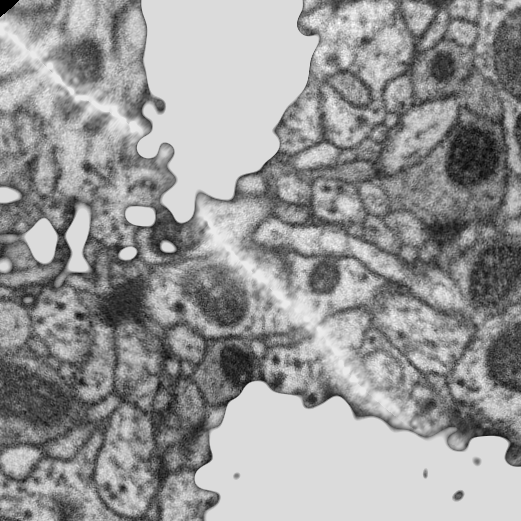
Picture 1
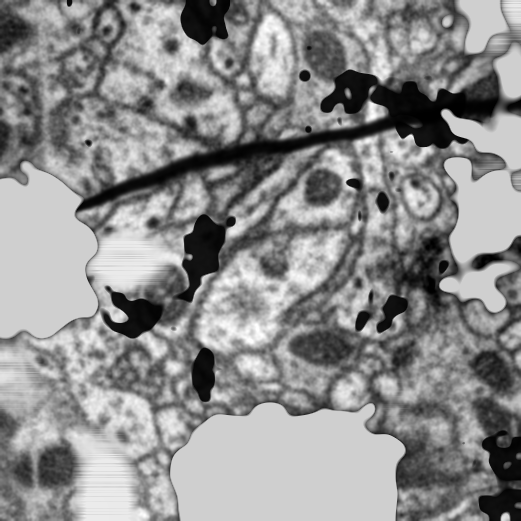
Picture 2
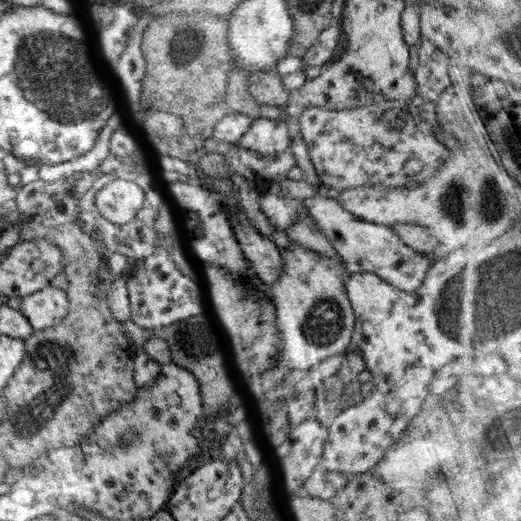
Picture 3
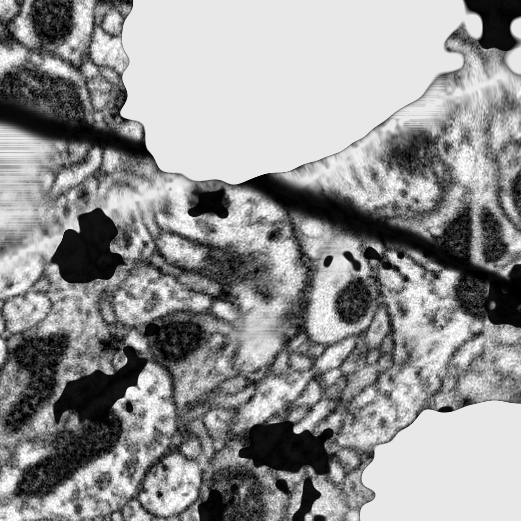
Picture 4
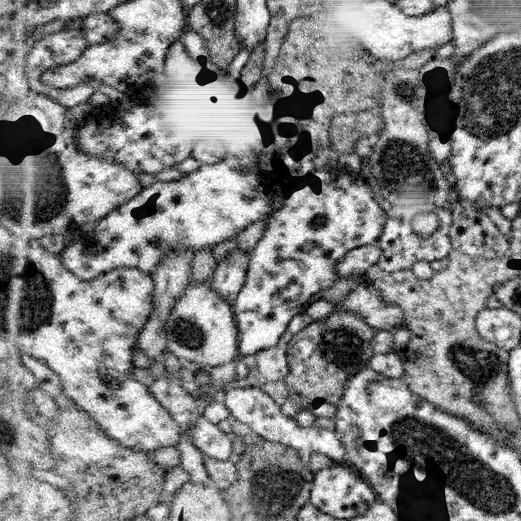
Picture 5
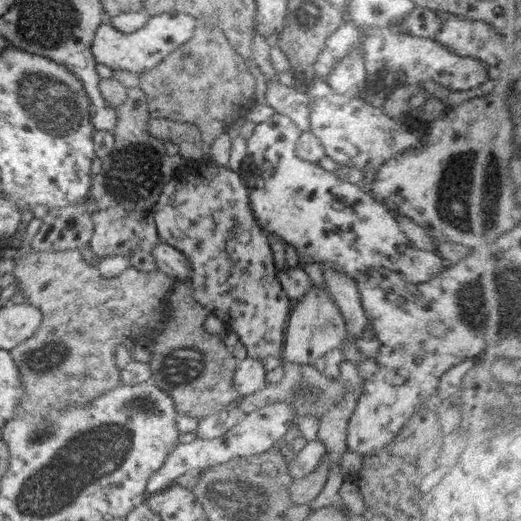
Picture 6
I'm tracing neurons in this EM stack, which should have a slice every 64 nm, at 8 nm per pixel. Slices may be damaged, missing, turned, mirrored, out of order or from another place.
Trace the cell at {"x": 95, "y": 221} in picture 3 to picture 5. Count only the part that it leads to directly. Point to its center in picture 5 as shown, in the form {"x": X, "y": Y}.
{"x": 401, "y": 247}

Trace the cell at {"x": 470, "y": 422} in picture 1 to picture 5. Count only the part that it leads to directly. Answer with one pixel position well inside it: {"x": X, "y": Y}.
{"x": 520, "y": 97}

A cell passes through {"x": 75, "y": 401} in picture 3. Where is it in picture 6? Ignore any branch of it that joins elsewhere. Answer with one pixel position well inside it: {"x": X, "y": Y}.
{"x": 67, "y": 360}

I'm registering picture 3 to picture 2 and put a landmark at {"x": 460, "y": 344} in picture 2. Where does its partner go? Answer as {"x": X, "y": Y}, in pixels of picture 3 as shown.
{"x": 71, "y": 335}

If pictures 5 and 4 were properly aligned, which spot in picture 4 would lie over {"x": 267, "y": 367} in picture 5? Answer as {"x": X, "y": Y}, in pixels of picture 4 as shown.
{"x": 260, "y": 354}

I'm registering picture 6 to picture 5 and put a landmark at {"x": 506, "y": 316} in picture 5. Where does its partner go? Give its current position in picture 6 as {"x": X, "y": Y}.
{"x": 11, "y": 314}

